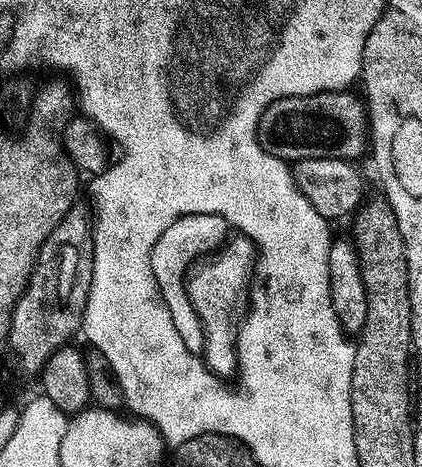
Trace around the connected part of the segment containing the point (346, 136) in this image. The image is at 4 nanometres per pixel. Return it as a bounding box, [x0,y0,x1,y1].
[256,91,368,163]

